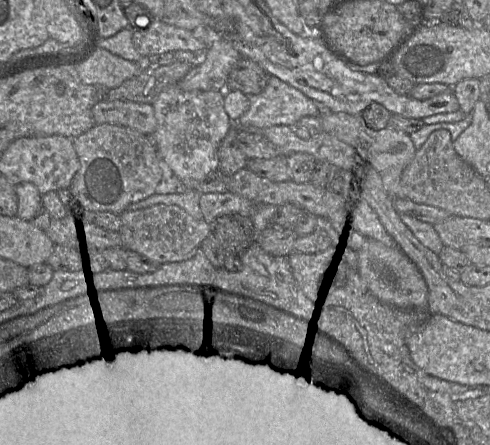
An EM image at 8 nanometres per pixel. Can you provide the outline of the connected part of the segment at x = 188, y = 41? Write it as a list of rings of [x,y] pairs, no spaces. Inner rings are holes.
[[[160,19],[155,20],[147,29],[133,31],[132,41],[143,57],[178,50],[202,53],[208,47],[195,38],[192,31],[167,24]]]

